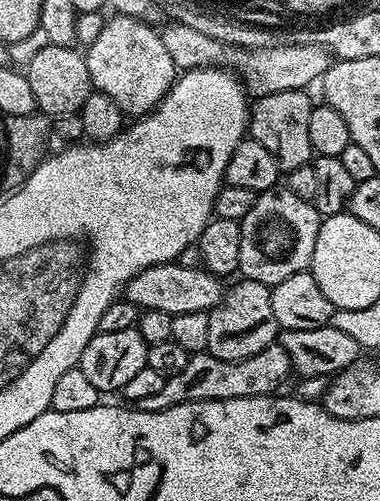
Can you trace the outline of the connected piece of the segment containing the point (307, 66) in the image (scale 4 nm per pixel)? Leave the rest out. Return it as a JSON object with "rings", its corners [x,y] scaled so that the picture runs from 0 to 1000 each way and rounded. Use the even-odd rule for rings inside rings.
{"rings":[[[442,44],[424,68],[455,130],[474,144],[505,142],[521,134],[582,134],[605,138],[634,160],[647,188],[661,194],[792,182],[816,176],[816,166],[847,160],[850,148],[871,136],[876,110],[845,88],[745,88],[713,96],[611,94],[603,88],[545,74],[497,50]]]}

